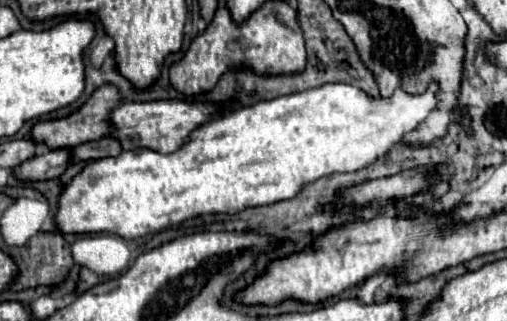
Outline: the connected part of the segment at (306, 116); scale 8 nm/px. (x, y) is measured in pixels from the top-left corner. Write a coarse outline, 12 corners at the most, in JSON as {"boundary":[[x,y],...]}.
{"boundary":[[329,83],[121,151],[59,233],[137,239],[291,199],[401,143],[437,85]]}

